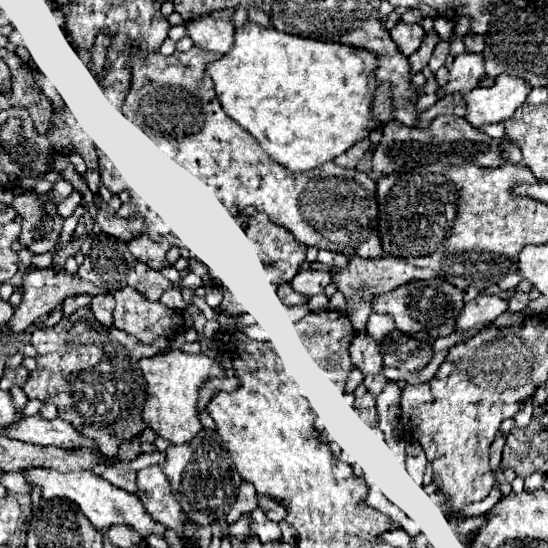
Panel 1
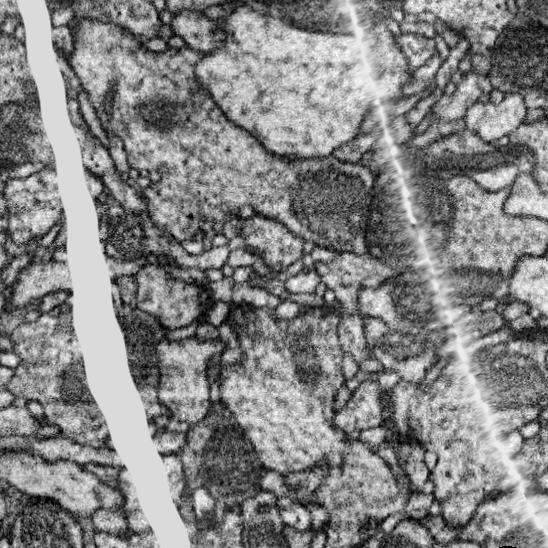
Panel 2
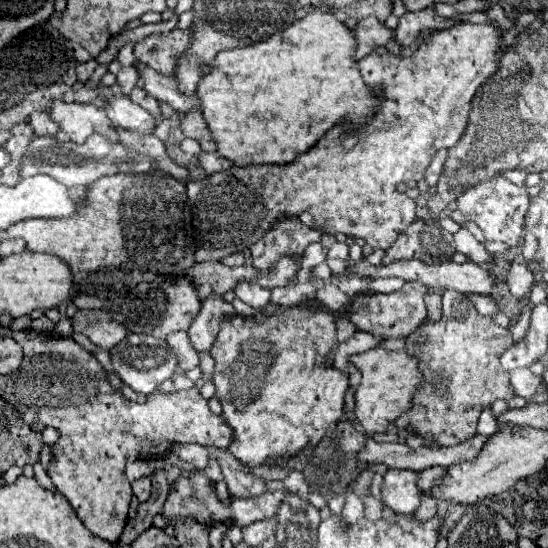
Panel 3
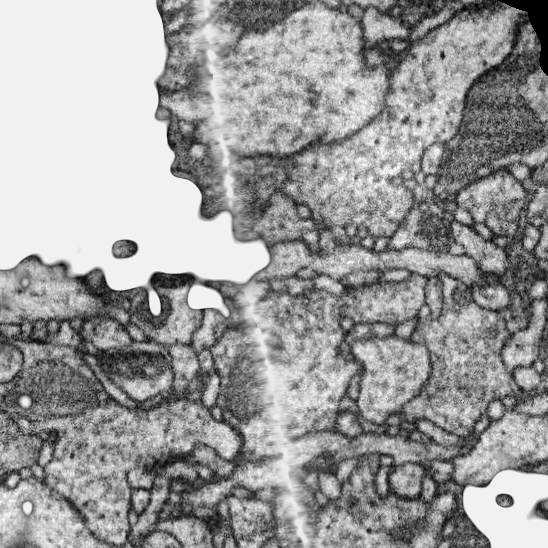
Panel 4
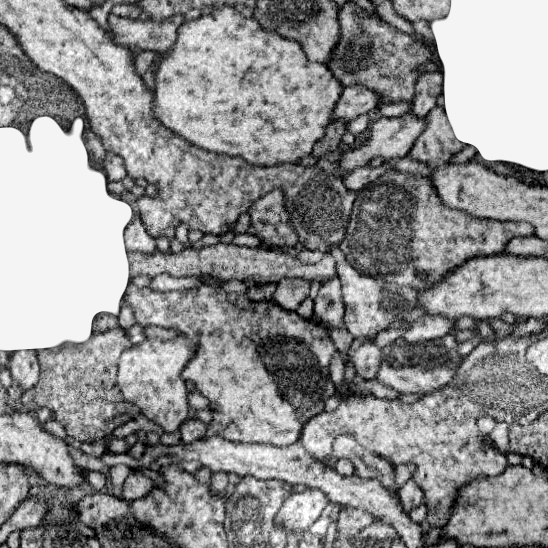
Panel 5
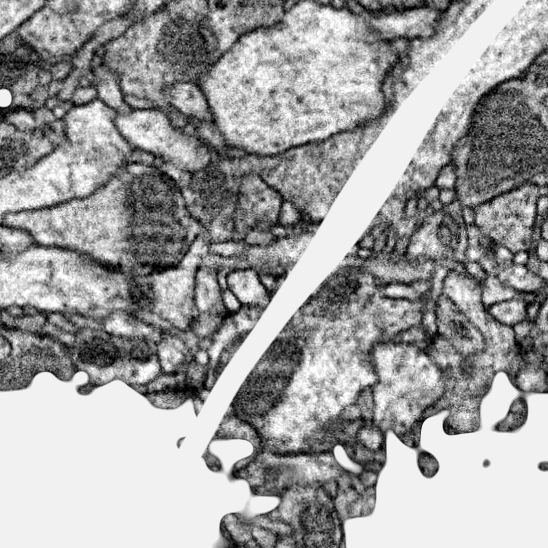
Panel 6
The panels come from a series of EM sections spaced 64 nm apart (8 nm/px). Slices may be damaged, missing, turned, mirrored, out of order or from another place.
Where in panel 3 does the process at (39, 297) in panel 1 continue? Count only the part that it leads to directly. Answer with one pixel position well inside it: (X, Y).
(470, 279)

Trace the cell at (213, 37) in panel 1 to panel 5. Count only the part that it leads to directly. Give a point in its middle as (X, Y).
(158, 35)

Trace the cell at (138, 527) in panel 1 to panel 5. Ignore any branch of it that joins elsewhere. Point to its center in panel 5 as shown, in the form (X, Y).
(2, 435)

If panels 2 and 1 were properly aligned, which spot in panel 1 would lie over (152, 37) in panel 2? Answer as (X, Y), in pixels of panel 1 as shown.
(158, 38)

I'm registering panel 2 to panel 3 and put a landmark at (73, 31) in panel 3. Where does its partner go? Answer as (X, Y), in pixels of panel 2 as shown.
(495, 32)

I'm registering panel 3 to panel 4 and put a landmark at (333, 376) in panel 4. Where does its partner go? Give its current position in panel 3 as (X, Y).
(334, 384)

